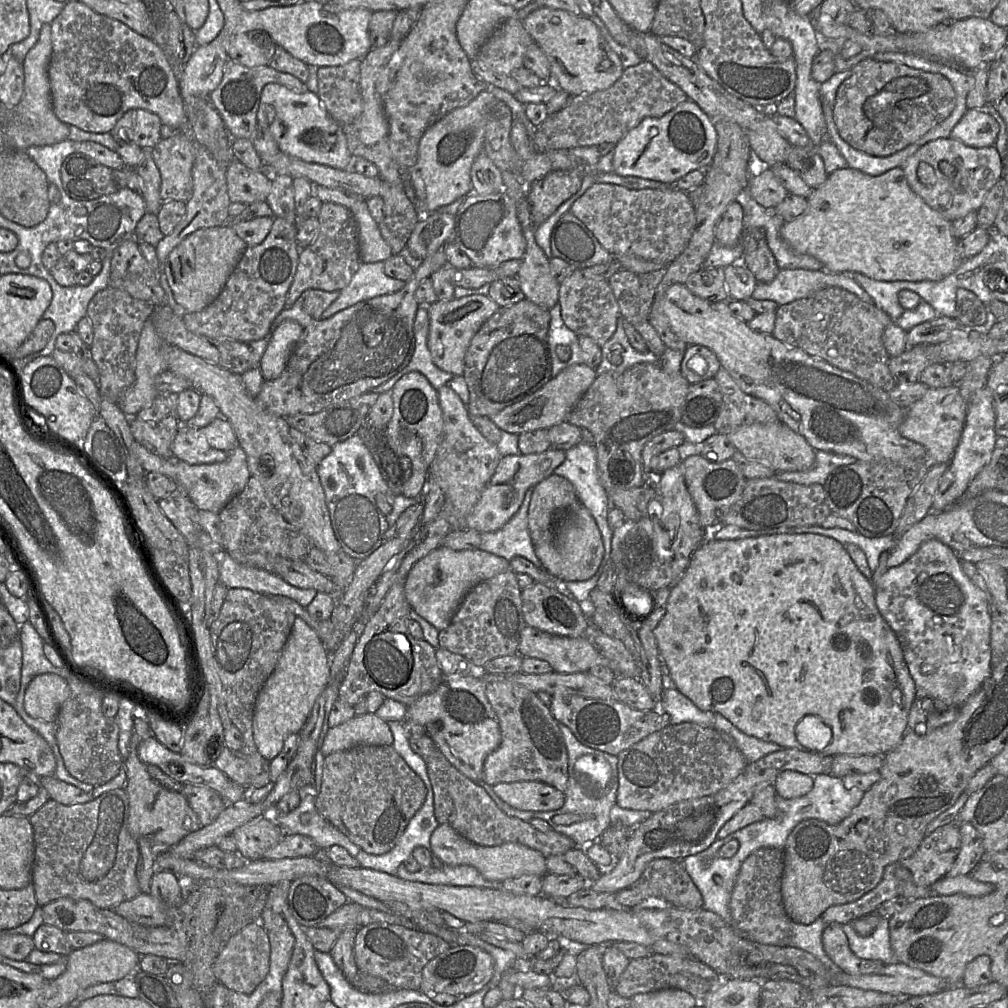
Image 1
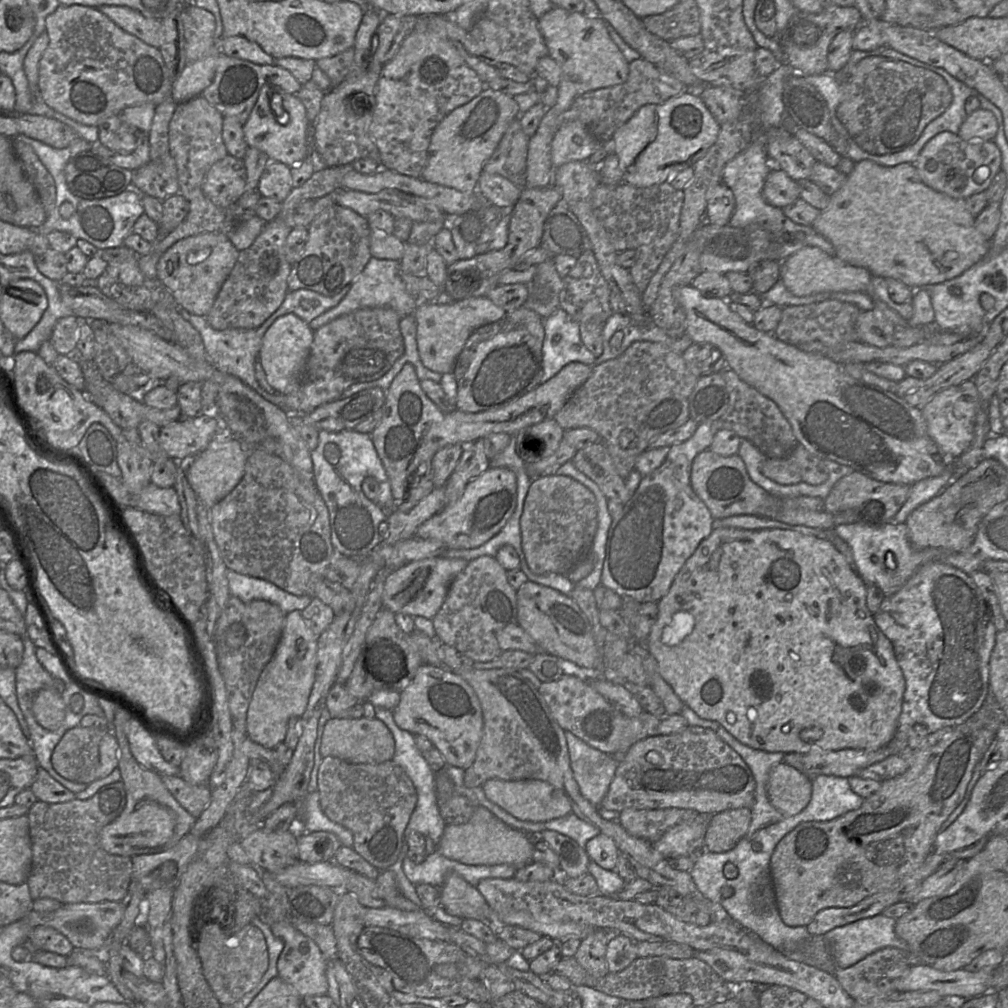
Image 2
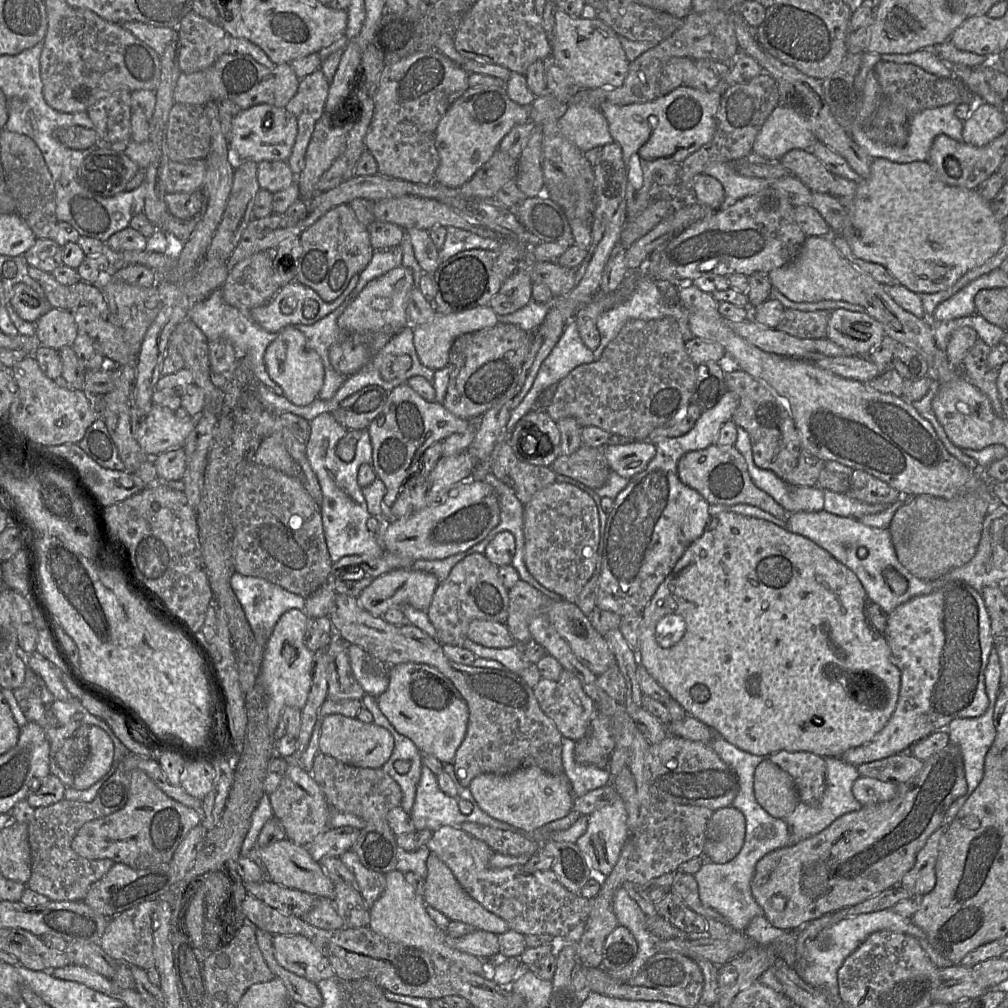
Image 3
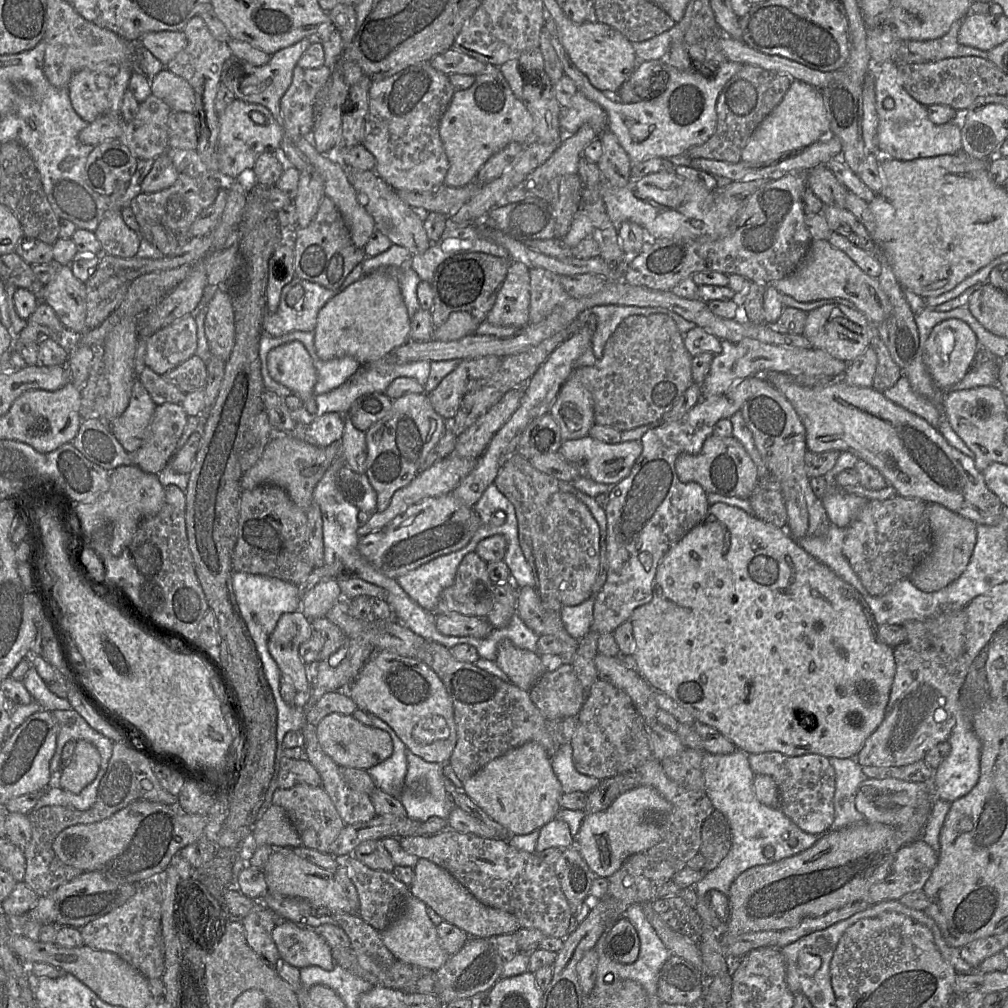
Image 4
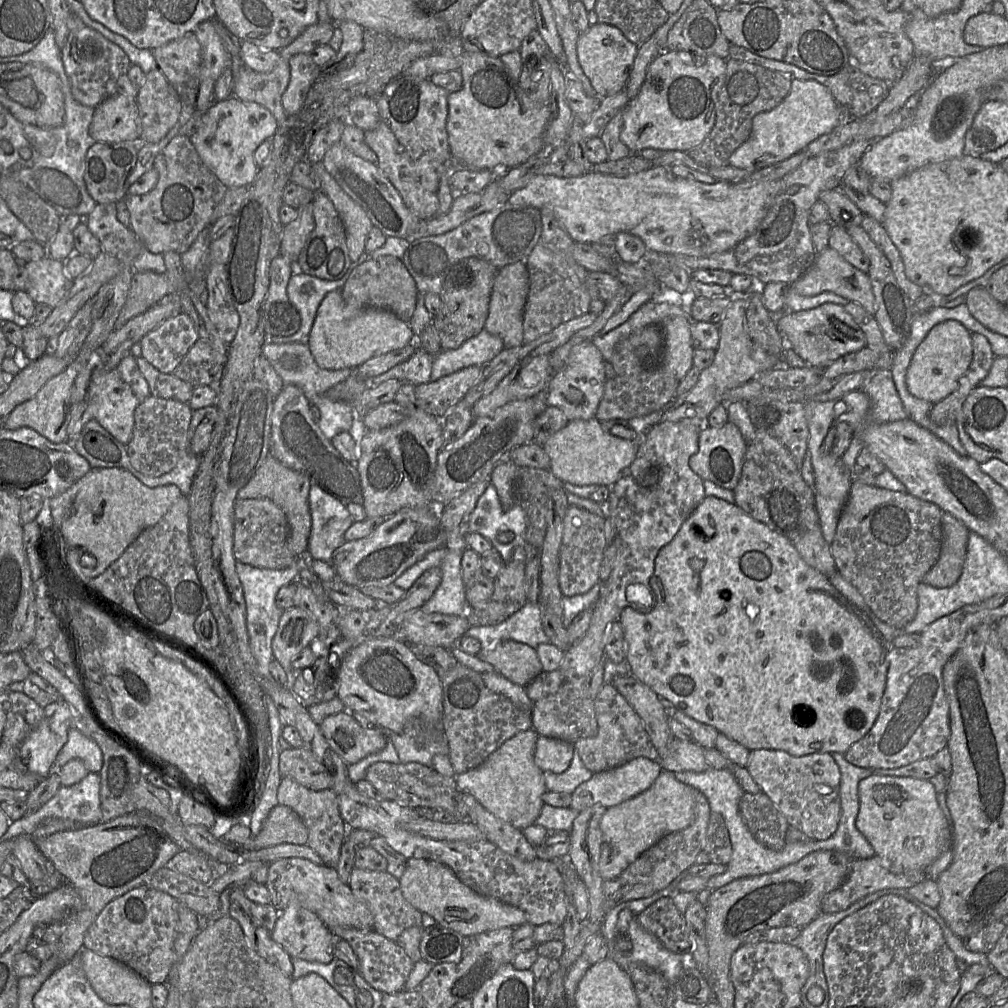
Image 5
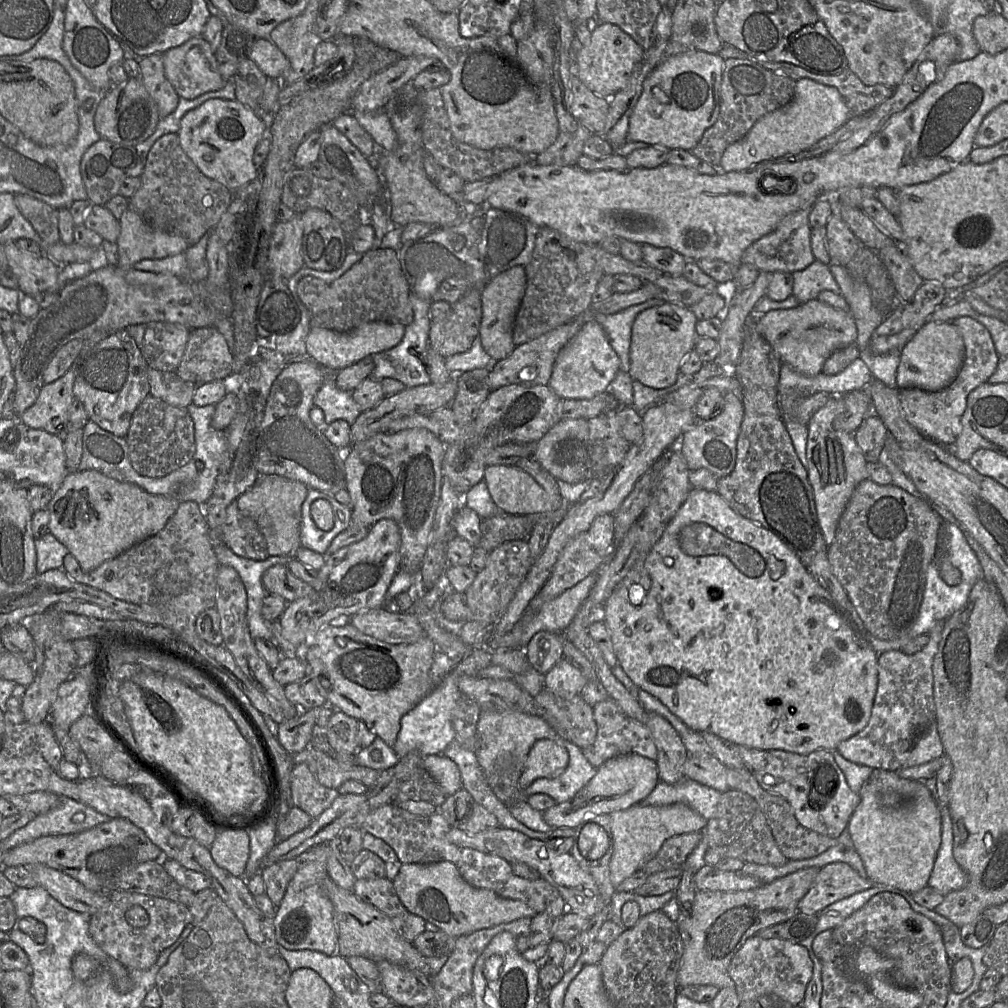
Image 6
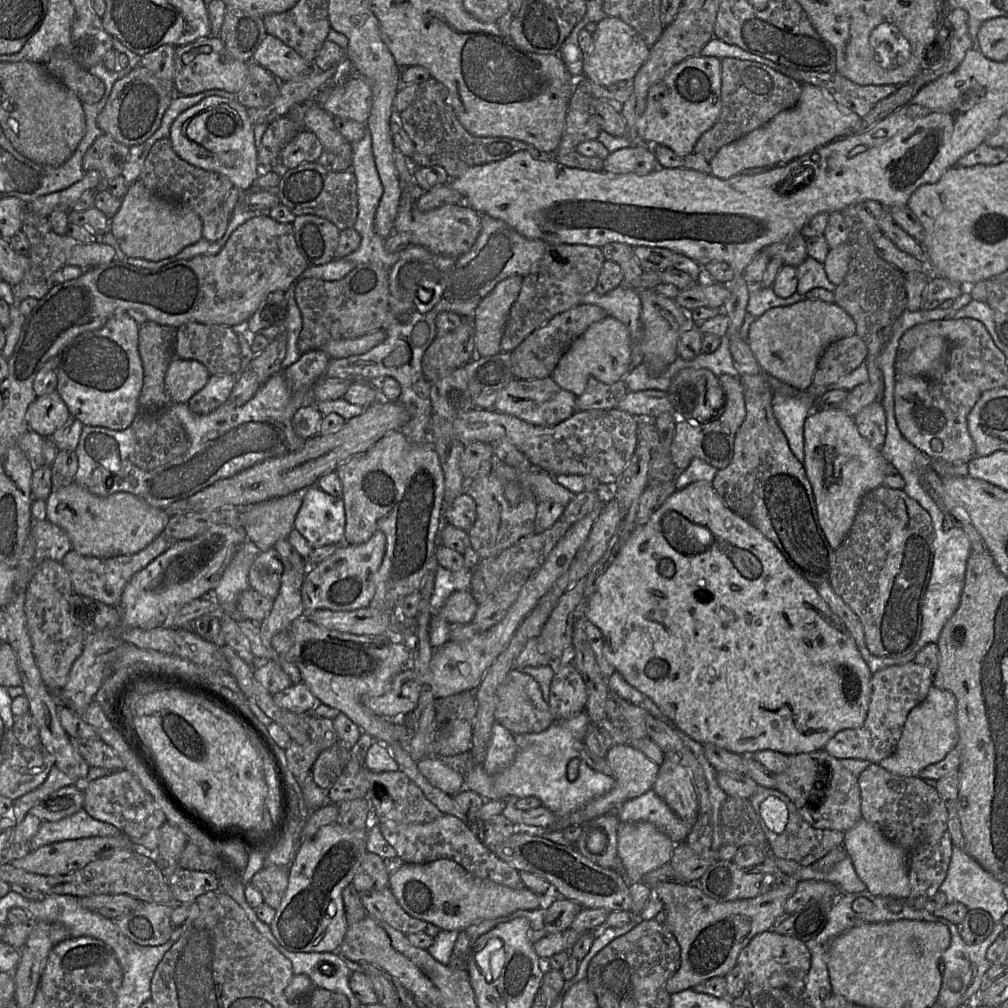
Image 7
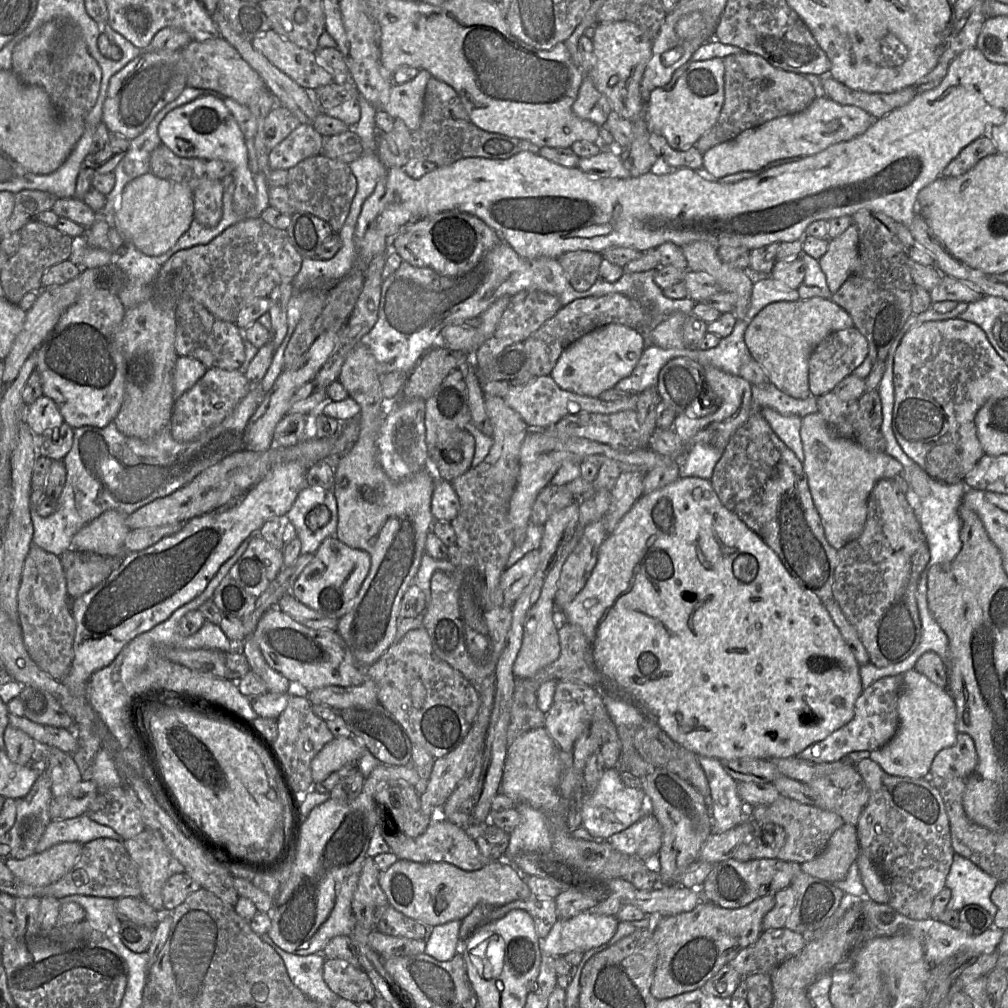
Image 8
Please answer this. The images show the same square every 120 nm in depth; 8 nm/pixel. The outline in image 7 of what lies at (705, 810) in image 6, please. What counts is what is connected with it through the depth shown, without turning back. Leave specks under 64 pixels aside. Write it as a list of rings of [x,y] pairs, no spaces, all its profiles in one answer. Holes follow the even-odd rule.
[[[652,789],[626,801],[615,813],[622,823],[645,821],[654,824],[674,844],[685,841],[695,822],[679,818]]]

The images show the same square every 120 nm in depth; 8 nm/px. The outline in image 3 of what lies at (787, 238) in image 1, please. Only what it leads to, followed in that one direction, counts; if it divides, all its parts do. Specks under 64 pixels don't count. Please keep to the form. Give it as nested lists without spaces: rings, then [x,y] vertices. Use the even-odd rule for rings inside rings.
[[[874,158],[870,165],[870,174],[857,184],[857,191],[853,202],[847,208],[853,224],[853,236],[847,237],[847,241],[856,257],[884,266],[895,278],[895,281],[907,289],[921,293],[933,293],[947,289],[969,270],[985,263],[997,253],[1003,244],[1002,223],[992,213],[989,201],[980,196],[976,189],[967,189],[951,186],[944,183],[934,171],[928,161],[913,161],[908,163],[896,163],[885,158]]]

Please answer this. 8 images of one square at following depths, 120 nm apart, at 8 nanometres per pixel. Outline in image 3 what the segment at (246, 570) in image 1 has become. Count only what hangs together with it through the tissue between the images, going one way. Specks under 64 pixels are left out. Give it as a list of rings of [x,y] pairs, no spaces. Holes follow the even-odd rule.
[[[235,572],[230,579],[230,584],[260,645],[268,642],[275,625],[286,611],[291,609],[304,611],[306,598],[291,593],[266,579],[244,576]]]

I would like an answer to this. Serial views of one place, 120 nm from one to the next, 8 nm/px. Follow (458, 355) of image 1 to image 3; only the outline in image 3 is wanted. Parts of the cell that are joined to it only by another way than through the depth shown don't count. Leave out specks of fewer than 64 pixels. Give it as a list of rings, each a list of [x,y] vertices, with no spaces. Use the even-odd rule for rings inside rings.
[[[489,305],[477,306],[450,314],[434,313],[426,323],[413,328],[414,346],[420,362],[433,370],[441,369],[449,363],[449,352],[454,340],[460,335],[495,326],[499,316]]]

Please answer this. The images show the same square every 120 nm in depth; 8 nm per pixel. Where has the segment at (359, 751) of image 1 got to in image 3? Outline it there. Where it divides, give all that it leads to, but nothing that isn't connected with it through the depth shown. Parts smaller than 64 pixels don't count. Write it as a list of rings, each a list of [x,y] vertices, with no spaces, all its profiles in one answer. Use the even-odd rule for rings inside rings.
[[[318,753],[311,775],[321,788],[332,810],[353,814],[364,820],[365,826],[352,851],[370,870],[386,874],[397,867],[397,841],[387,821],[388,812],[401,805],[402,791],[398,783],[381,768],[361,768],[345,764],[332,756]]]

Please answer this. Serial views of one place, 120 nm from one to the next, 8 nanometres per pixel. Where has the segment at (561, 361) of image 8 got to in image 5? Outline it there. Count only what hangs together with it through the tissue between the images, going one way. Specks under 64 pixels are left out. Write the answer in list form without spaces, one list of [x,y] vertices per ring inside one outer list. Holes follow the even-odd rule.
[[[592,341],[572,347],[563,368],[552,374],[547,385],[547,403],[563,411],[568,421],[588,420],[596,416],[606,381],[604,358]]]

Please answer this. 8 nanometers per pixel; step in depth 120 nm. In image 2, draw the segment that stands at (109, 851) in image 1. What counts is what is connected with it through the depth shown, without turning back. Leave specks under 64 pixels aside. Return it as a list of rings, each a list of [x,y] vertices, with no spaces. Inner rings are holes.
[[[122,780],[100,788],[86,800],[48,803],[37,801],[27,815],[32,865],[26,883],[33,900],[53,898],[65,903],[121,902],[132,881],[132,858],[107,853],[99,845],[100,831],[124,810],[126,791]]]

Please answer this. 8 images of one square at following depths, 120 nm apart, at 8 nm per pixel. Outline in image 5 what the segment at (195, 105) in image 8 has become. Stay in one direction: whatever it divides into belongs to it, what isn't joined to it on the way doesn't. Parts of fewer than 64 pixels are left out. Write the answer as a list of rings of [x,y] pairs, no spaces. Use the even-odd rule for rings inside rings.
[[[234,95],[215,102],[199,119],[189,139],[195,147],[200,159],[205,166],[228,188],[249,187],[258,173],[258,166],[254,160],[254,152],[265,140],[270,140],[278,128],[276,119],[265,107],[254,103],[241,101]]]

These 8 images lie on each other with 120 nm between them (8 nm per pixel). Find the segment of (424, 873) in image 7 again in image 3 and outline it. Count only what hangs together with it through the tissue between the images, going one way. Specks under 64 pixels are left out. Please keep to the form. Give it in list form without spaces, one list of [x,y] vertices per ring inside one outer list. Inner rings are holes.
[[[431,852],[426,865],[427,876],[425,878],[423,898],[427,905],[435,908],[451,921],[470,924],[477,930],[487,931],[497,935],[510,930],[505,920],[487,910],[463,889],[451,869],[436,854]]]

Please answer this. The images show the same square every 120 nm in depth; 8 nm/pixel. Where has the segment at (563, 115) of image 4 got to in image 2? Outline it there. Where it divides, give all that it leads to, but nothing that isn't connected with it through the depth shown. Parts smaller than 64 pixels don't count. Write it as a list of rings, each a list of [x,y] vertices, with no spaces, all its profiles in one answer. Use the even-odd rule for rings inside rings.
[[[568,121],[554,135],[551,163],[555,169],[572,161],[588,161],[595,151],[607,145],[592,136],[580,121]]]

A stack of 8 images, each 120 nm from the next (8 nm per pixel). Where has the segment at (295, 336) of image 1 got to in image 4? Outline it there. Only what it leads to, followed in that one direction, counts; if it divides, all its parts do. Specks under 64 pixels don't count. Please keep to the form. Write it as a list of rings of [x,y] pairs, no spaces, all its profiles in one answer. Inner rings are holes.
[[[291,341],[270,350],[267,366],[273,380],[298,396],[303,401],[303,407],[310,413],[316,412],[314,386],[317,371],[301,342]]]

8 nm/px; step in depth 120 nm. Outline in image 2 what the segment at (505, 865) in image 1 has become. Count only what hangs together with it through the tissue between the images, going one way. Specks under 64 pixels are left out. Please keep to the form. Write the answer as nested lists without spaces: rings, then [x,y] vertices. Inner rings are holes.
[[[476,807],[466,823],[445,825],[436,849],[446,858],[467,865],[511,864],[520,868],[532,861],[534,845],[523,831],[508,826],[485,807]]]

